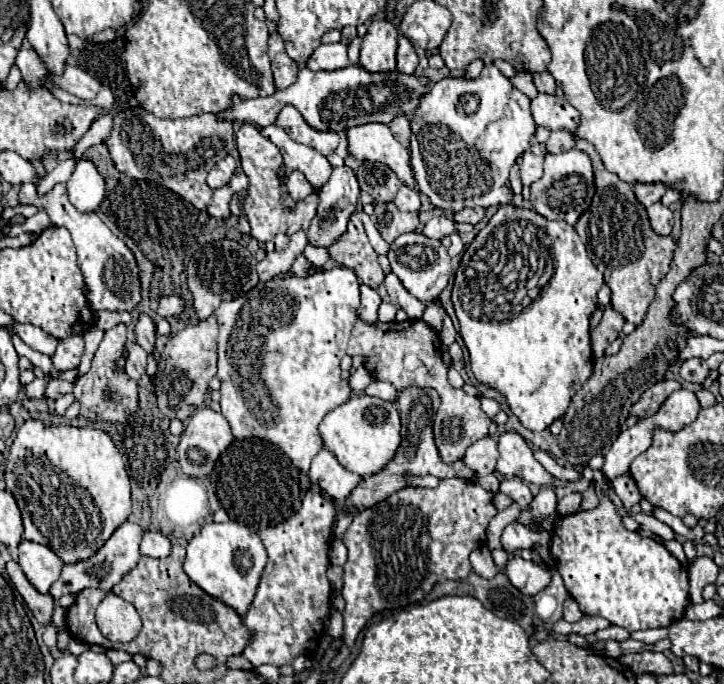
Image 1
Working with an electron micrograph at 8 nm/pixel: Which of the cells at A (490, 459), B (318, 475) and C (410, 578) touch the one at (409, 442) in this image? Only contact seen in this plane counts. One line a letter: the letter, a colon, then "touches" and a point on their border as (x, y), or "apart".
A: touches (468, 467)
B: touches (351, 491)
C: touches (383, 501)

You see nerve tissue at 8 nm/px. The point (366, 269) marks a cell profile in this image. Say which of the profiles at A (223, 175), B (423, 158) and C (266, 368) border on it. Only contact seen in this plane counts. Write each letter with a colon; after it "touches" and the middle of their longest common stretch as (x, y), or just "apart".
A: apart
B: apart
C: touches (353, 271)

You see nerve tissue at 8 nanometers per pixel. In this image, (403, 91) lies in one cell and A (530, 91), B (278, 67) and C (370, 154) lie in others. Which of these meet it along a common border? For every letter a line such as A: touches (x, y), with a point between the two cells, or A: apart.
A: apart
B: touches (292, 84)
C: touches (368, 122)

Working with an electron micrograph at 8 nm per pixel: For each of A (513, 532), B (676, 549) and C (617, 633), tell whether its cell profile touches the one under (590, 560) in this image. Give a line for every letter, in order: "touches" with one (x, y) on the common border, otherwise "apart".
A: touches (550, 540)
B: touches (670, 552)
C: touches (620, 626)

